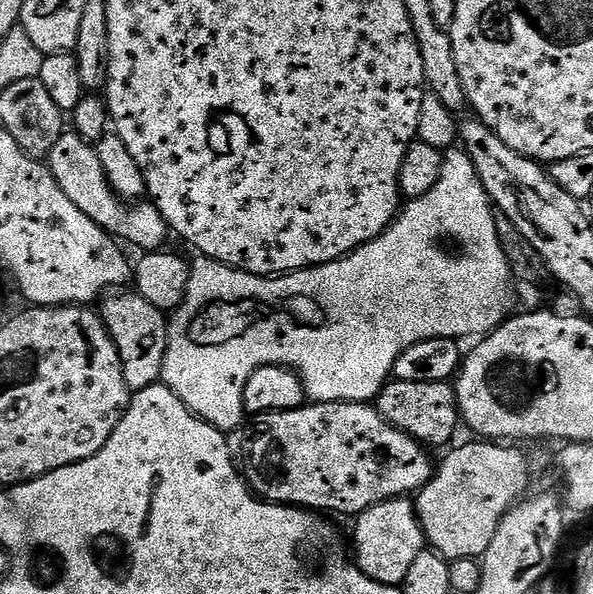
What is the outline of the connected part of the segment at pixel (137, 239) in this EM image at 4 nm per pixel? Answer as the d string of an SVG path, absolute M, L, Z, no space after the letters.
M72 130L63 133L49 152L47 167L55 182L59 182L63 194L67 194L87 218L94 220L110 236L126 245L134 244L140 250L157 250L164 245L161 243L165 240L167 225L157 207L152 202L137 202L130 206L122 200L107 182L107 174L103 174L103 162L99 162L96 147L88 144L82 136Z

